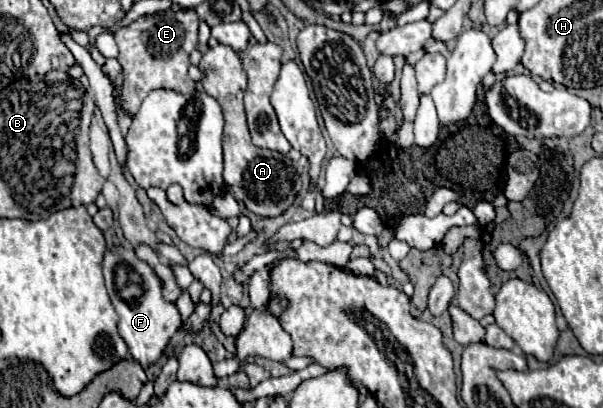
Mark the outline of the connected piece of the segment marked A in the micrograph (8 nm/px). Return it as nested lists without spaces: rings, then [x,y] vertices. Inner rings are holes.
[[[217,45],[211,47],[201,63],[199,69],[203,71],[203,87],[205,91],[215,97],[225,115],[225,133],[223,133],[223,157],[225,157],[225,187],[227,191],[243,203],[251,213],[259,217],[275,217],[281,215],[297,197],[301,191],[301,179],[293,167],[293,161],[289,157],[283,157],[277,151],[261,149],[251,143],[251,135],[247,129],[247,119],[245,119],[245,107],[243,107],[243,93],[247,87],[247,73],[243,71],[239,55],[227,47],[227,45]]]

